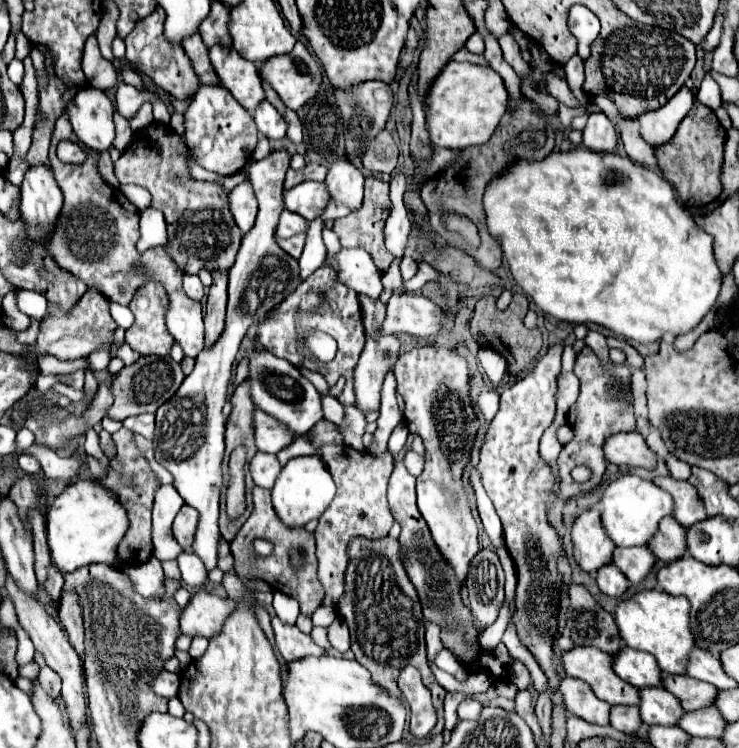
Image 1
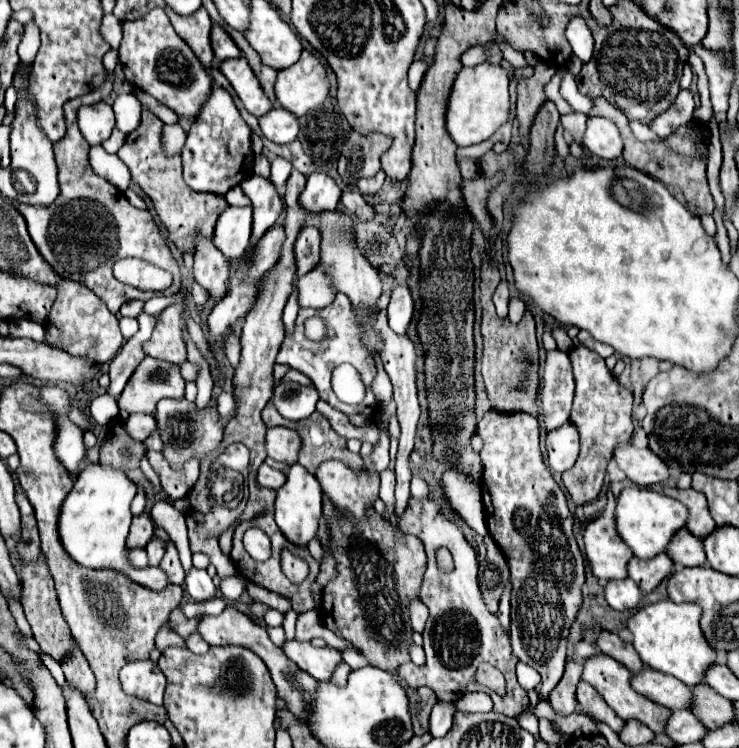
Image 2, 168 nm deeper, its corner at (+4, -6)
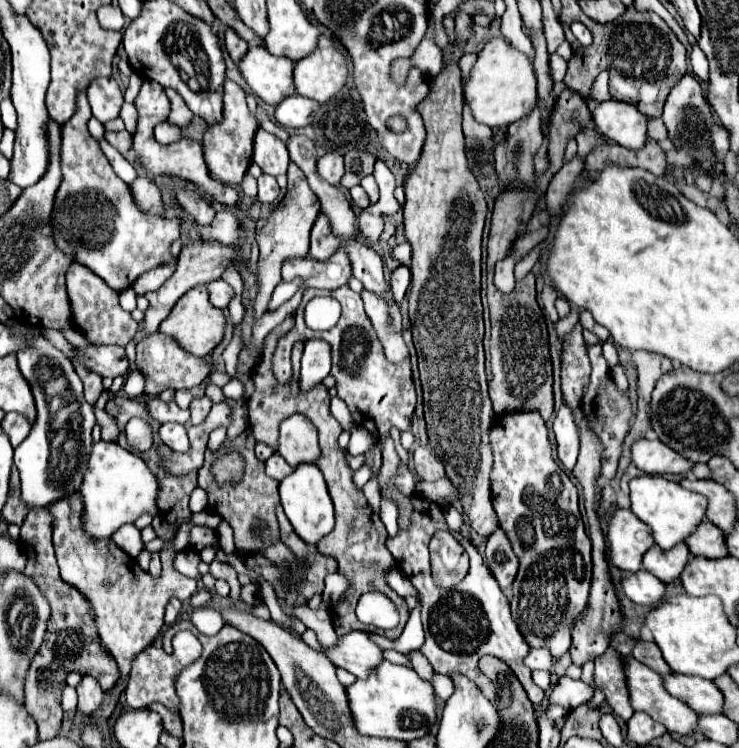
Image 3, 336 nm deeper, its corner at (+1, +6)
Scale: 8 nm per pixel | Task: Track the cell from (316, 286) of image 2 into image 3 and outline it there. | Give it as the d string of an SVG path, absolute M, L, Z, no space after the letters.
M293 280L293 282L281 282L277 288L275 288L275 292L273 292L273 296L271 296L271 304L269 304L269 308L267 308L267 312L275 312L283 302L287 302L295 292L297 292L297 288L301 286L301 280Z

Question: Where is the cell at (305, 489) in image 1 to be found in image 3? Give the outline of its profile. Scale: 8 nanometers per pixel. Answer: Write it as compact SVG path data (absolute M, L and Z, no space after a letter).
M303 464L303 466L295 468L293 474L289 474L287 478L281 480L279 494L281 494L281 504L285 510L285 516L293 524L295 532L307 544L317 544L323 536L327 536L333 530L333 524L335 524L333 502L327 492L327 484L323 480L323 474L315 464Z

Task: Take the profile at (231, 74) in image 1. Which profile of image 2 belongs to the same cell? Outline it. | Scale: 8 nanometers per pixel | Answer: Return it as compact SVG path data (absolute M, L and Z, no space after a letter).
M244 56L232 58L232 60L222 60L220 62L220 72L230 80L234 92L242 100L244 108L254 114L256 118L272 110L270 100L266 98L264 90L258 84L258 78L254 76L252 68L248 66Z

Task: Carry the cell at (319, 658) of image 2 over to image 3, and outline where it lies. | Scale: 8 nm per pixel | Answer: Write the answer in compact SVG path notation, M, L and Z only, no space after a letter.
M351 632L339 638L335 648L325 648L327 658L357 678L367 678L385 658L383 650L369 638L367 632Z

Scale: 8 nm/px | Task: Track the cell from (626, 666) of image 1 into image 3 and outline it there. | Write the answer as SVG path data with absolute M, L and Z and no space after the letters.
M685 674L663 676L669 694L689 704L697 714L723 714L723 694L711 680Z

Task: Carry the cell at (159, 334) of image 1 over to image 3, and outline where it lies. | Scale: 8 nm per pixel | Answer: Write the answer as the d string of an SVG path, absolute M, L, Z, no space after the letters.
M195 286L195 288L191 288L191 292L185 292L185 296L181 296L177 300L177 304L171 310L171 314L159 326L159 330L163 334L173 336L187 352L191 352L195 356L209 356L215 350L215 346L223 340L225 324L227 324L225 312L215 308L209 302L207 288L205 286Z

